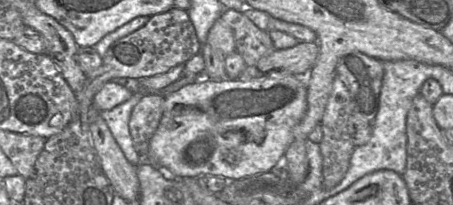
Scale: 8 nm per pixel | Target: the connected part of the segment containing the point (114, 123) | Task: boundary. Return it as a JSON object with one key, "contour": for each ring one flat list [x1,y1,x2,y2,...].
{"contour":[[137,92,127,101,116,107,100,112,101,118,108,126,112,136,122,150,126,159,133,165,143,162,142,156,136,151,129,131,129,118,134,106,146,93]]}

